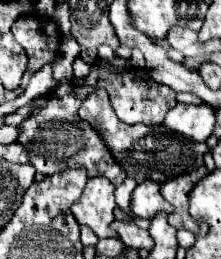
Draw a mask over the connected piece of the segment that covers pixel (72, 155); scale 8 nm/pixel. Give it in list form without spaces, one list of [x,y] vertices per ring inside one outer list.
[[[59,86],[53,90],[53,94],[45,94],[45,96],[39,96],[35,100],[43,100],[43,106],[41,108],[35,108],[17,128],[19,128],[19,138],[17,138],[17,144],[21,144],[27,152],[29,152],[29,164],[39,172],[39,174],[45,174],[45,176],[51,176],[55,172],[61,172],[61,170],[71,170],[71,168],[85,168],[87,170],[87,178],[95,178],[95,176],[105,176],[107,180],[111,180],[115,186],[119,186],[127,176],[125,172],[121,172],[121,168],[117,168],[117,164],[113,164],[111,156],[109,156],[109,150],[105,148],[105,144],[95,144],[95,132],[93,130],[85,130],[85,124],[83,128],[79,128],[79,116],[77,116],[77,108],[81,106],[81,100],[85,98],[85,86],[79,88],[79,86]]]

